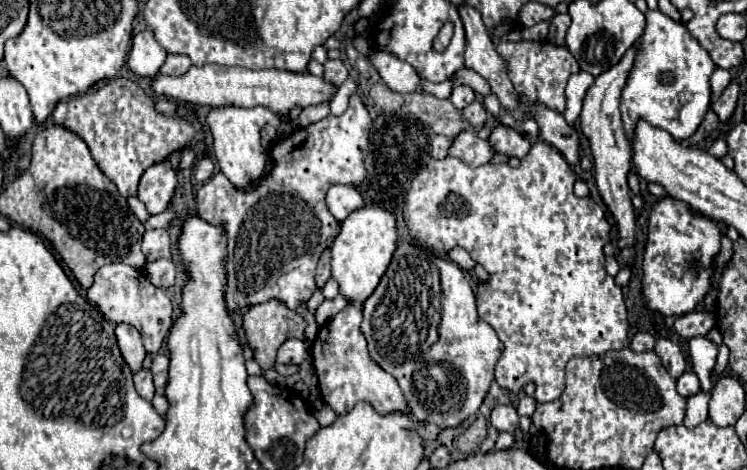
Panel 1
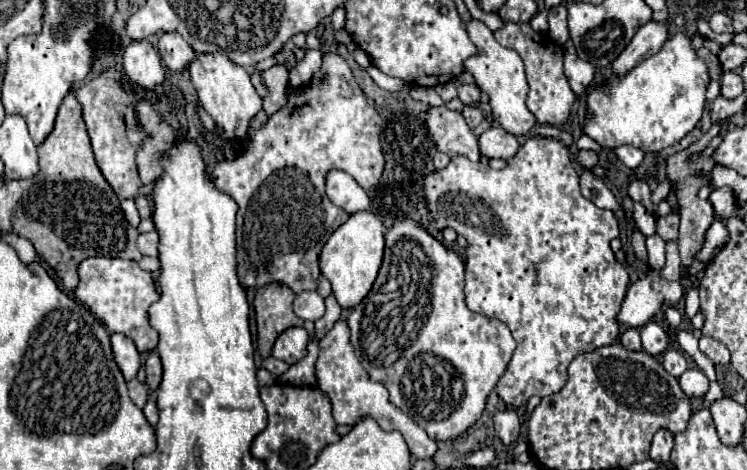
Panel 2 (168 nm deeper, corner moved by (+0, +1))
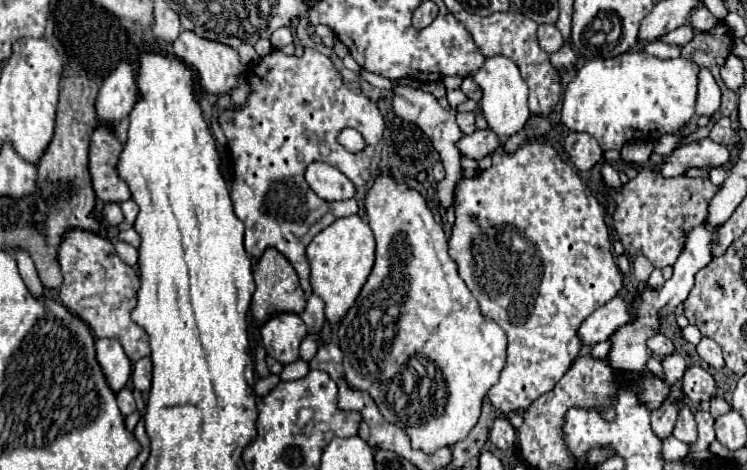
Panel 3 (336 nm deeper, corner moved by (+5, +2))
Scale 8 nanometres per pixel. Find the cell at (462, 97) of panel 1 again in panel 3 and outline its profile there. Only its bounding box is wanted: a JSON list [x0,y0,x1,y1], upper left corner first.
[461,77,481,101]

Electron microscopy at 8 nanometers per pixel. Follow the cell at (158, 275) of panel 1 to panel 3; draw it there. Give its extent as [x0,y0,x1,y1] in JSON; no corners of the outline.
[115,243,139,265]

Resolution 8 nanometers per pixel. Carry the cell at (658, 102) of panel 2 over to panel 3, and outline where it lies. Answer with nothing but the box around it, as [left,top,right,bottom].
[561,51,699,151]

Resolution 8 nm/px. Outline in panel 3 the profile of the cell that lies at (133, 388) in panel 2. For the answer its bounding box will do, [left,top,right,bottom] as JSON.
[117,387,135,415]

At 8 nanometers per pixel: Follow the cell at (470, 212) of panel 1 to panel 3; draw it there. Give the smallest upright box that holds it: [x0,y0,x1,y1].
[449,141,623,413]

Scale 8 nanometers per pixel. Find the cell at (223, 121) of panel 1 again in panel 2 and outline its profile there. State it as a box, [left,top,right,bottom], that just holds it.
[188,52,262,138]

